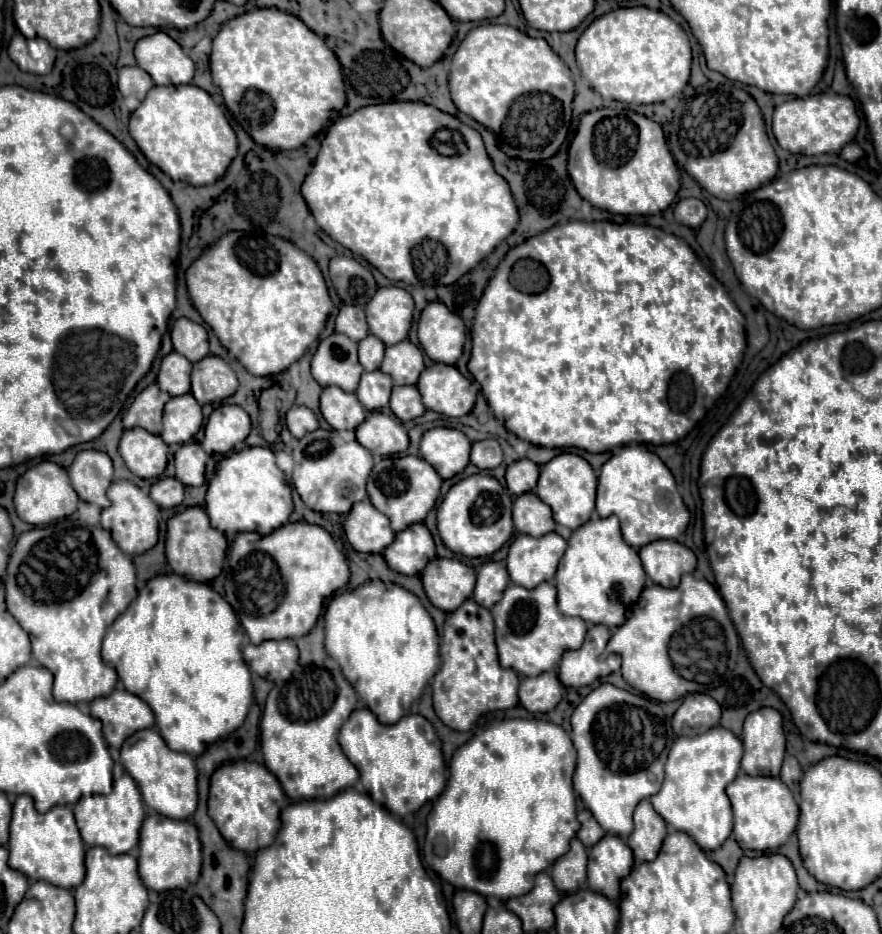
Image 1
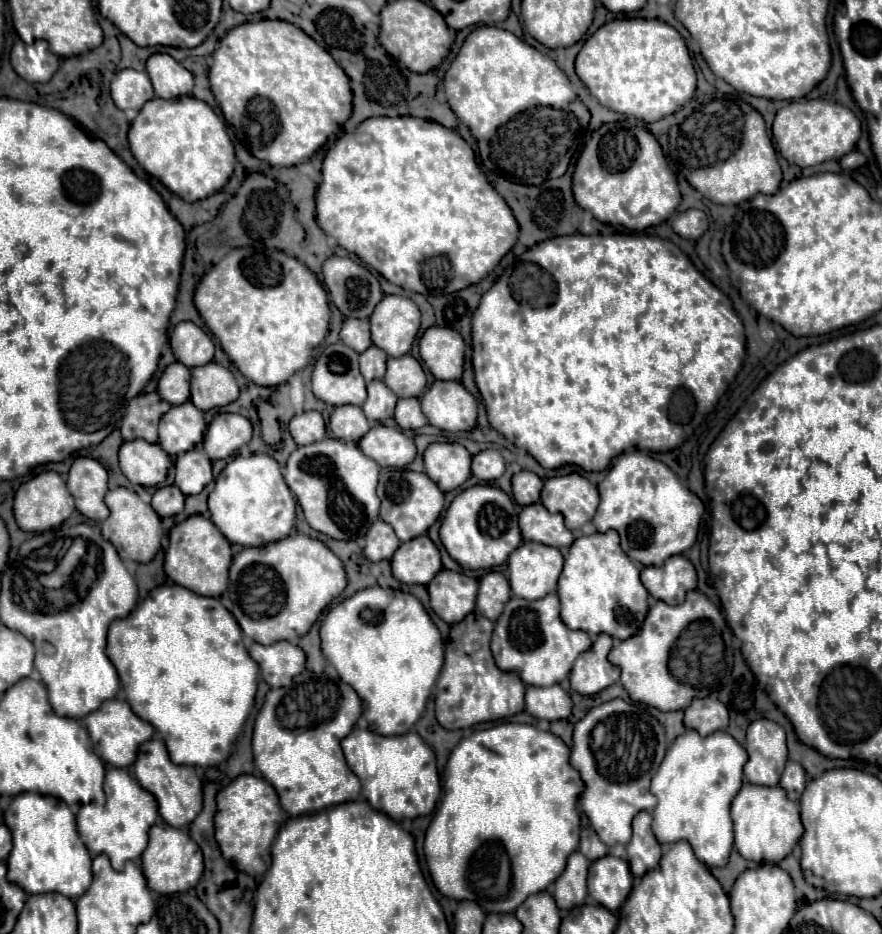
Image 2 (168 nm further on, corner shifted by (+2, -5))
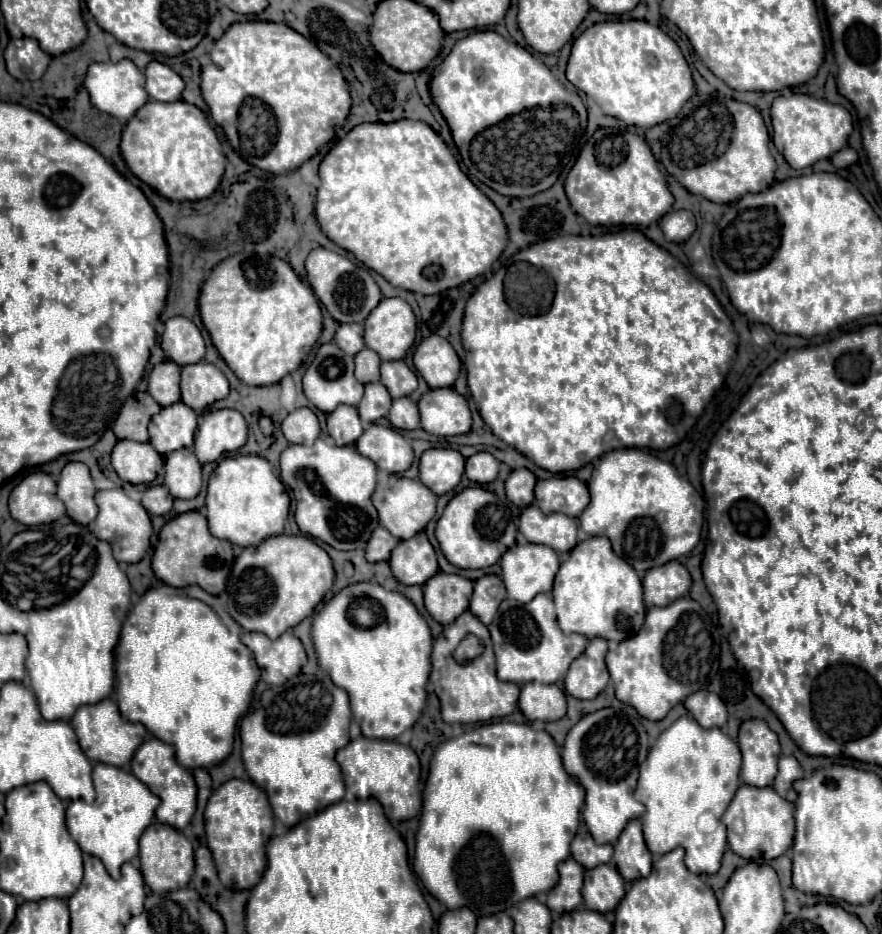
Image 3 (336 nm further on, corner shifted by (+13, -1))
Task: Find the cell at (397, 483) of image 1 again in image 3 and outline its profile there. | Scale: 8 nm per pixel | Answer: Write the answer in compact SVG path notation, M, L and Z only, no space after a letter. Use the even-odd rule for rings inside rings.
M399 477L395 483L379 483L373 495L373 503L379 511L379 523L397 539L411 539L419 531L427 527L427 523L435 517L437 497L429 491L421 481L413 481L407 477Z

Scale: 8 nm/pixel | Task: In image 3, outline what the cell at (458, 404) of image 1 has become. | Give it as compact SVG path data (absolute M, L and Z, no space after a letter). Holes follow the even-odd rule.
M431 389L419 399L421 427L437 437L463 435L471 431L471 411L455 389Z

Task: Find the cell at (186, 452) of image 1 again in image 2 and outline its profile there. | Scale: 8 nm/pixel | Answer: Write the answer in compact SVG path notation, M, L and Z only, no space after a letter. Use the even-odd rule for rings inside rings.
M186 451L176 459L176 485L184 495L200 493L212 481L212 461L200 451Z

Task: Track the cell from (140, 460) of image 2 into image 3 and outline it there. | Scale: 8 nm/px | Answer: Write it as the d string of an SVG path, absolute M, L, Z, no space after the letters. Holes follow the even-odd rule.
M117 441L111 463L119 479L135 485L151 483L163 469L163 457L151 447L151 443L137 441Z

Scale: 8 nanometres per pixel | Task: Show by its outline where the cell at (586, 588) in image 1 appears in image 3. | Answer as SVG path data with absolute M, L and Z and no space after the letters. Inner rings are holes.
M591 537L581 541L569 553L569 559L559 567L553 587L553 601L557 607L559 627L565 633L579 633L589 639L603 637L609 641L623 641L641 629L647 611L643 603L641 577L629 563L625 563L625 559L613 553L611 543L605 537ZM619 615L629 619L631 631L619 629Z

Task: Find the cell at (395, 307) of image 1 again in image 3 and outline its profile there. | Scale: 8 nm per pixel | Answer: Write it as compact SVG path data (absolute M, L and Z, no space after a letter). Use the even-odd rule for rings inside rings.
M381 299L365 321L365 345L377 351L383 361L399 361L413 347L415 331L415 315L407 301Z

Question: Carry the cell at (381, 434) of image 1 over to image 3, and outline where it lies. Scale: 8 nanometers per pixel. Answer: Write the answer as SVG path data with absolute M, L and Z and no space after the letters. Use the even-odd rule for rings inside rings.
M369 425L361 439L357 439L355 447L363 457L371 459L381 471L387 473L403 473L413 463L411 445L391 427Z

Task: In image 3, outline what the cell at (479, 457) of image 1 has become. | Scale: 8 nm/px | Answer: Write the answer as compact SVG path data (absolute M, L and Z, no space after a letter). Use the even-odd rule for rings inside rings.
M477 453L467 459L465 463L465 475L475 483L491 483L497 479L499 473L499 461L491 453Z

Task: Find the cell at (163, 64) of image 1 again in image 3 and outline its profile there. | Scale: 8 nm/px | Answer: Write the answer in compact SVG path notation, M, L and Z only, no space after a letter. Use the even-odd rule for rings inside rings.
M153 61L147 65L145 77L147 77L149 99L165 101L165 103L181 99L181 91L185 87L185 83L171 67Z

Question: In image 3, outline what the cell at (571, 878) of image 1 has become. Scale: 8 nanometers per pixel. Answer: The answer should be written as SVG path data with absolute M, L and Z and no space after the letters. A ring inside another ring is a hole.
M569 857L559 867L559 883L553 887L553 891L547 893L547 907L555 913L573 911L581 905L581 883L583 883L585 869Z

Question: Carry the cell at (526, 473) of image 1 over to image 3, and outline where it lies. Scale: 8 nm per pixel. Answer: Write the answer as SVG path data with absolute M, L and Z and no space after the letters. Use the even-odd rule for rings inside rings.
M515 469L509 479L505 481L507 499L513 501L517 507L529 507L533 501L533 489L535 489L535 475L529 469Z

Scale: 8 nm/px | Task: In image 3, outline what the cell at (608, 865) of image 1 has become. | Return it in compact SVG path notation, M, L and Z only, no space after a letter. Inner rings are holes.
M611 863L585 871L585 883L581 889L587 909L597 913L613 911L625 895L625 881L617 875L617 867Z

